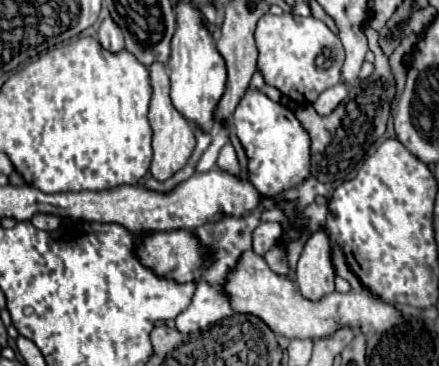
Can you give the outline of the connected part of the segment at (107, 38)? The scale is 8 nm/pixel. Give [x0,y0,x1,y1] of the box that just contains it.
[97,17,123,51]

